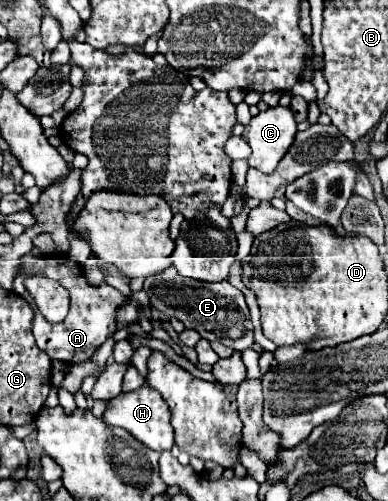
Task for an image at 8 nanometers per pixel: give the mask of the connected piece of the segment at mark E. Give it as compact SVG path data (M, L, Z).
M171 265L163 273L147 277L145 291L149 295L151 307L159 309L167 317L177 317L179 321L185 323L185 327L193 327L207 341L221 341L223 345L227 341L227 347L237 351L245 351L255 343L253 323L249 317L249 307L245 303L245 297L239 289L229 285L227 279L215 285L207 285L203 281L191 281L187 277L179 277L175 267Z

